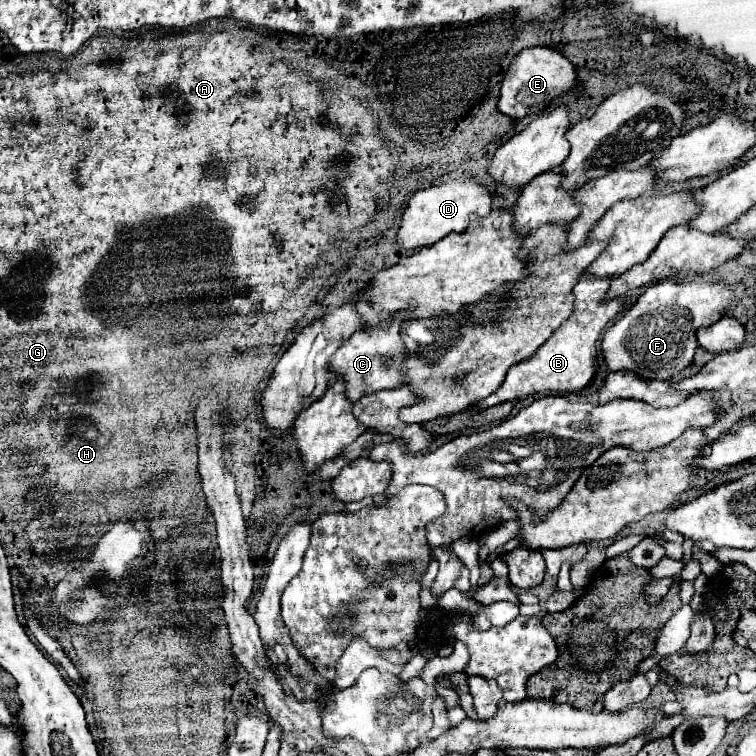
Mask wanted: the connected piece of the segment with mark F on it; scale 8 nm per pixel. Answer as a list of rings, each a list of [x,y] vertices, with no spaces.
[[[663,281],[647,287],[625,315],[603,335],[601,349],[609,371],[631,371],[641,379],[669,381],[693,363],[697,329],[717,321],[731,303],[731,289],[723,283]]]

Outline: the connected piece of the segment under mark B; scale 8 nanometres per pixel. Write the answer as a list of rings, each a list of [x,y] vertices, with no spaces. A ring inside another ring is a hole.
[[[583,275],[579,283],[573,287],[573,313],[565,319],[559,329],[553,331],[553,337],[541,345],[541,349],[525,363],[509,369],[503,385],[491,393],[487,399],[475,403],[471,409],[487,409],[499,403],[517,401],[527,395],[543,393],[543,391],[561,391],[575,393],[581,391],[595,375],[595,357],[597,357],[597,339],[607,323],[623,311],[623,299],[605,299],[611,279],[599,279],[591,275]]]

